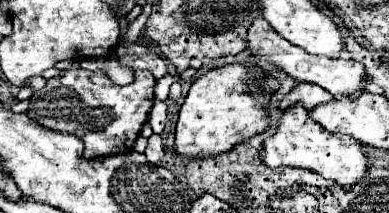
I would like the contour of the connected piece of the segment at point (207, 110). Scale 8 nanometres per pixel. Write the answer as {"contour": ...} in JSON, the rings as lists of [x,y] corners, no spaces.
{"contour":[[[259,60],[259,62],[245,62],[245,64],[225,64],[221,68],[215,68],[215,70],[209,70],[207,74],[199,76],[187,98],[185,98],[185,104],[181,106],[181,112],[179,112],[179,122],[177,122],[177,130],[175,130],[175,150],[181,154],[181,156],[187,156],[187,158],[209,158],[209,156],[217,156],[217,154],[223,154],[227,150],[231,150],[233,146],[237,146],[239,142],[259,134],[259,132],[265,132],[269,128],[269,102],[271,102],[271,96],[281,88],[281,80],[271,76],[269,70],[265,68],[267,62]]]}

